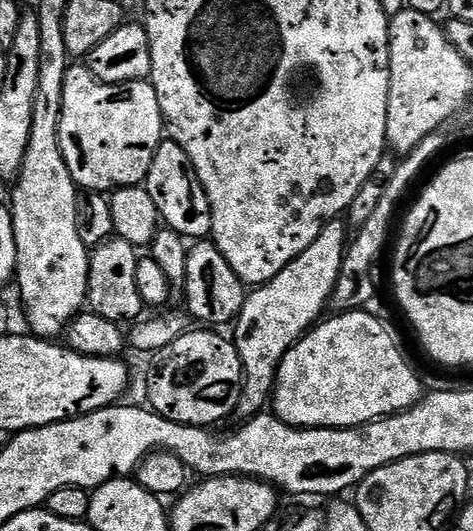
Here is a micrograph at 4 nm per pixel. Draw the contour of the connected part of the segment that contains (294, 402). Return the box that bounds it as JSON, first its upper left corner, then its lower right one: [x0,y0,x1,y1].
[273,309,425,430]

